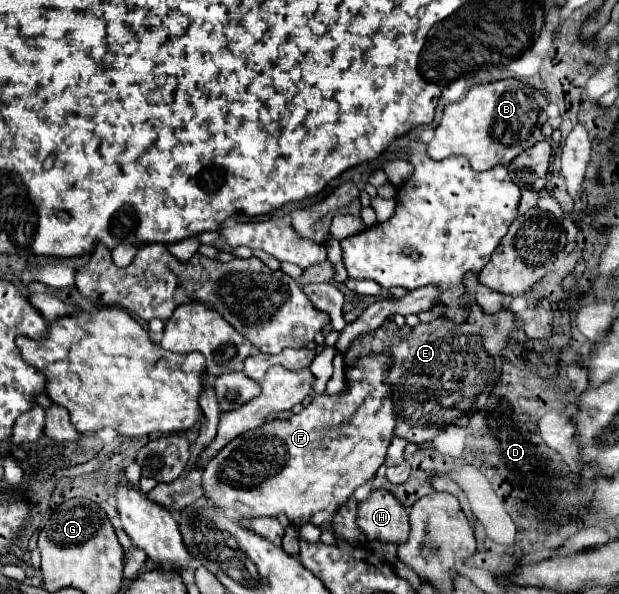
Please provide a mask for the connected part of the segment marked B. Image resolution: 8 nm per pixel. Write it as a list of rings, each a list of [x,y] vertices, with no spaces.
[[[518,80],[476,84],[464,100],[444,108],[444,118],[438,124],[426,152],[432,160],[464,156],[476,172],[490,170],[496,164],[510,164],[518,154],[544,138],[538,130],[544,106],[546,98]]]

